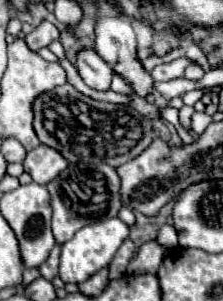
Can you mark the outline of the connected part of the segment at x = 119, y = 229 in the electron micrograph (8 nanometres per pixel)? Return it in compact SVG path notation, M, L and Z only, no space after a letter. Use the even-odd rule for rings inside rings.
M110 218L102 222L88 224L86 228L80 228L72 240L62 244L62 254L60 254L60 278L64 282L80 284L88 280L92 274L102 270L104 266L110 264L114 258L118 246L128 238L128 226L120 218Z

